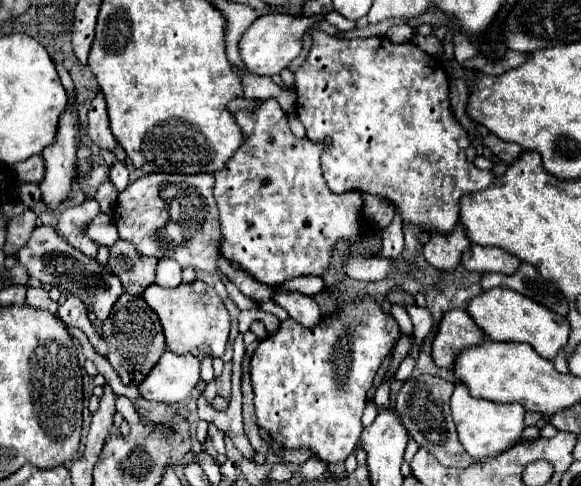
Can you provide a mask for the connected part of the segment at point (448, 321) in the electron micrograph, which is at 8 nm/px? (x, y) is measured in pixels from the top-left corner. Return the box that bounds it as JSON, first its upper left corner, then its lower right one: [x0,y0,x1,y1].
[432,309,484,369]

